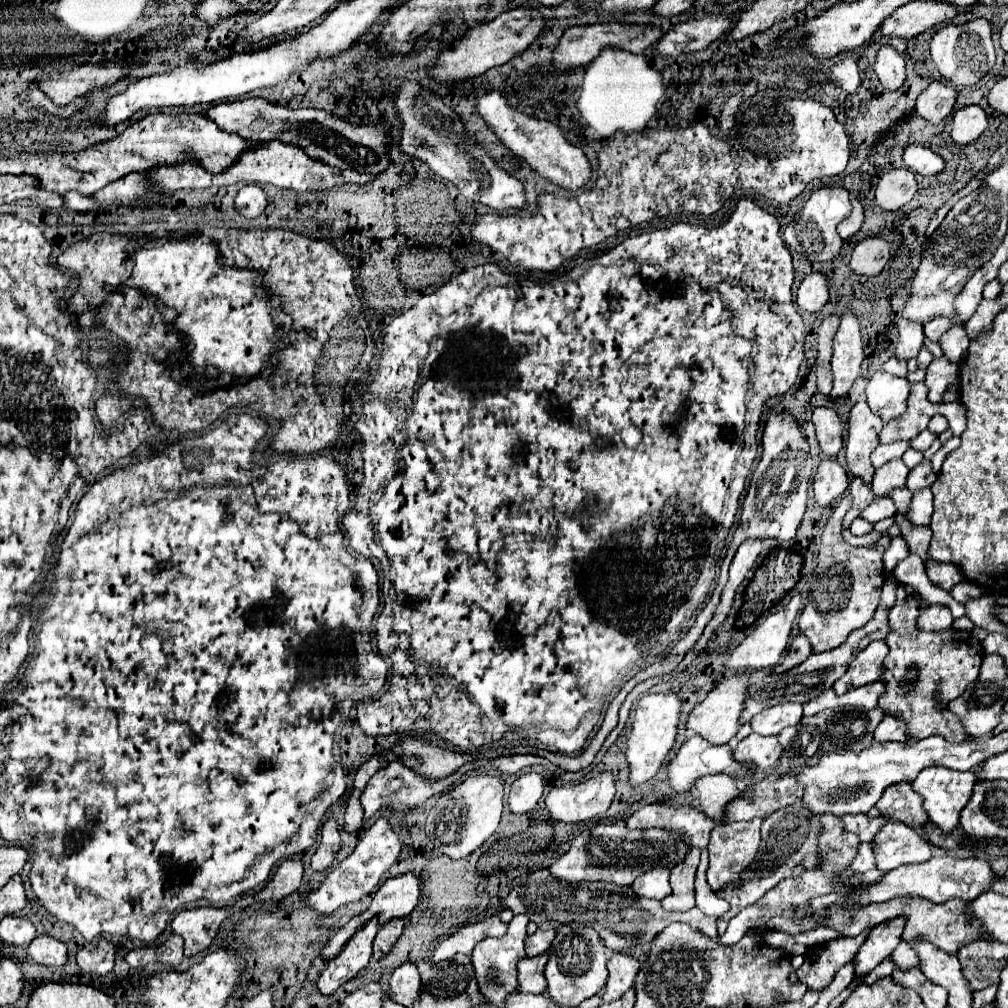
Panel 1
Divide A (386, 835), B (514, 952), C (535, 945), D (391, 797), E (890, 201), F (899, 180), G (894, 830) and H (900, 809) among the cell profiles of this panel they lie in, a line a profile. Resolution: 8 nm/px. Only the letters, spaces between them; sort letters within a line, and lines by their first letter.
A
B
C
D
E F
G
H

